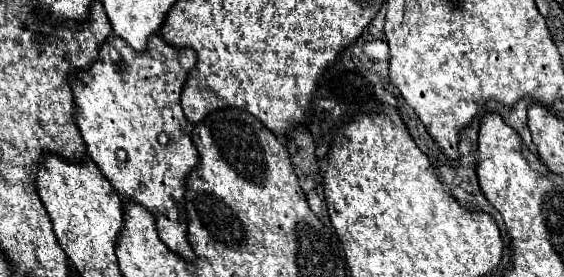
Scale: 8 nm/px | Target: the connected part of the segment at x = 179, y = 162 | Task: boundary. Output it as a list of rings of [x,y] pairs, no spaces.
[[[157,33],[149,39],[147,49],[137,53],[117,35],[109,35],[99,47],[97,61],[71,77],[73,99],[77,107],[77,125],[87,145],[87,155],[97,163],[101,173],[115,185],[115,191],[125,199],[143,205],[157,221],[161,241],[177,255],[193,261],[195,253],[187,241],[185,217],[185,177],[197,167],[197,149],[191,141],[191,123],[181,109],[181,91],[189,69],[195,65],[193,49],[177,49],[165,43]]]

